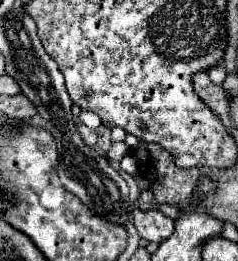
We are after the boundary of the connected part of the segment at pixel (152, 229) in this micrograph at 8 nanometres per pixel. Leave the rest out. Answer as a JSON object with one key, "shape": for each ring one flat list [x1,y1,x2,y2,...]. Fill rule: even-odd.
{"shape":[[133,210,133,220,139,236,147,242,161,244,173,234,173,220,159,210]]}

